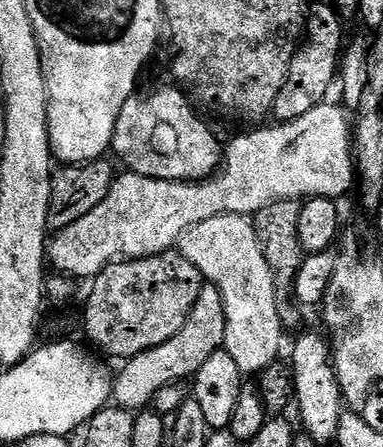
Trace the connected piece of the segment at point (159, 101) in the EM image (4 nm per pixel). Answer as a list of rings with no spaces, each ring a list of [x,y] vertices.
[[[172,86],[161,87],[150,95],[139,96],[138,94],[125,102],[115,121],[111,151],[129,166],[126,168],[132,174],[155,177],[163,181],[196,183],[209,178],[217,170],[223,158],[223,147],[220,142],[217,144],[212,129],[193,112],[194,104],[187,98],[186,92],[180,86]]]

